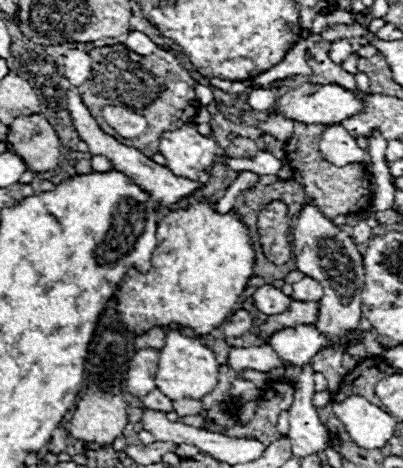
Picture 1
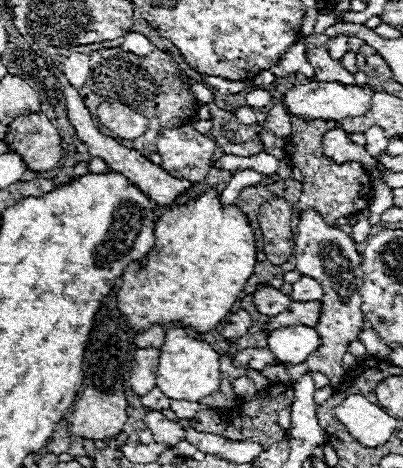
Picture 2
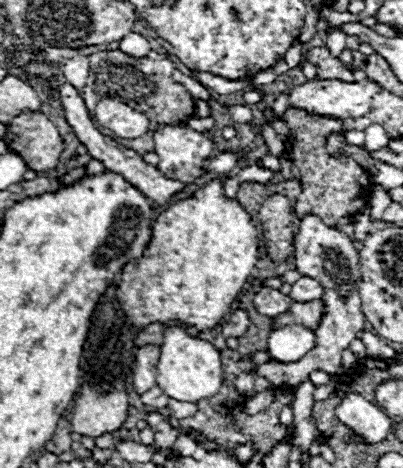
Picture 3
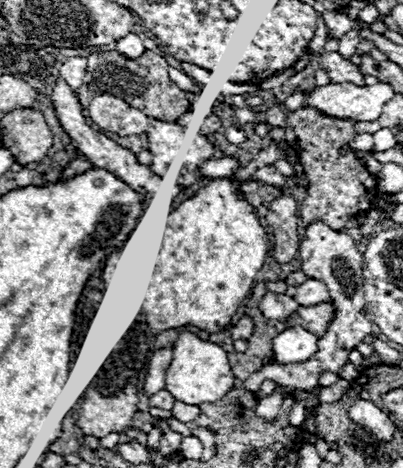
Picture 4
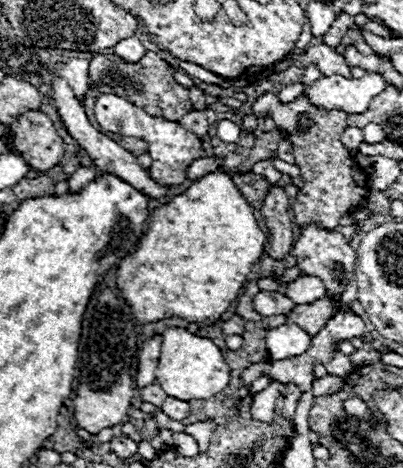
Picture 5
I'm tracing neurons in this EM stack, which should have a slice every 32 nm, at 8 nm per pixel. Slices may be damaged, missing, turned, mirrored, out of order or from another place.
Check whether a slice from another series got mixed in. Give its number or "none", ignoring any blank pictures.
none

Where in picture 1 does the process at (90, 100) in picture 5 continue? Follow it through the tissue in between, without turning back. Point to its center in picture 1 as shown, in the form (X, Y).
(158, 87)

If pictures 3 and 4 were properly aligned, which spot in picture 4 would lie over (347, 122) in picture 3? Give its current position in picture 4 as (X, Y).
(357, 127)

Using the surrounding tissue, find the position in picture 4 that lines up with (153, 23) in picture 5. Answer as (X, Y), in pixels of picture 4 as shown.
(151, 22)

